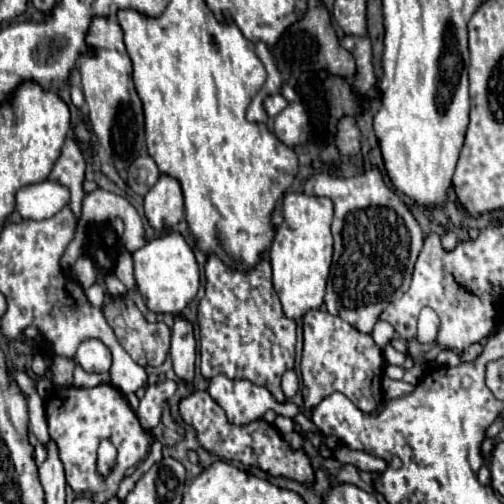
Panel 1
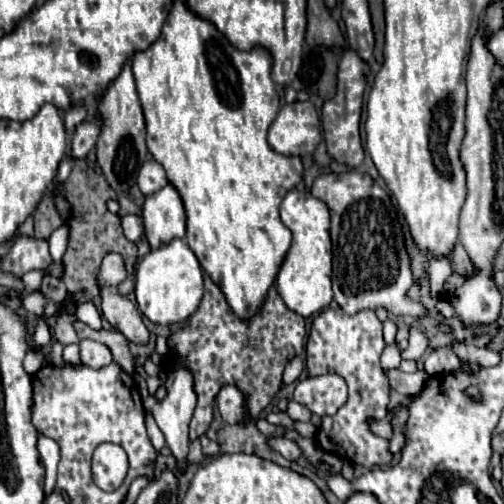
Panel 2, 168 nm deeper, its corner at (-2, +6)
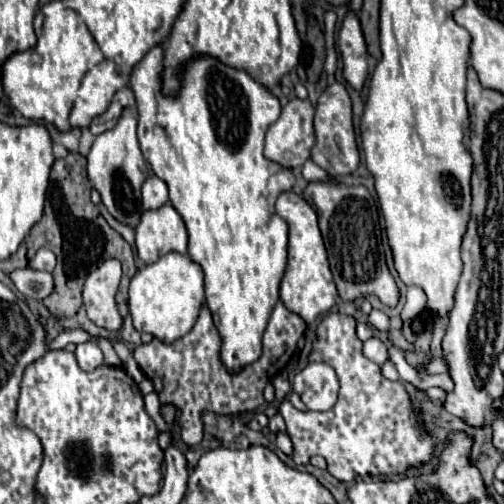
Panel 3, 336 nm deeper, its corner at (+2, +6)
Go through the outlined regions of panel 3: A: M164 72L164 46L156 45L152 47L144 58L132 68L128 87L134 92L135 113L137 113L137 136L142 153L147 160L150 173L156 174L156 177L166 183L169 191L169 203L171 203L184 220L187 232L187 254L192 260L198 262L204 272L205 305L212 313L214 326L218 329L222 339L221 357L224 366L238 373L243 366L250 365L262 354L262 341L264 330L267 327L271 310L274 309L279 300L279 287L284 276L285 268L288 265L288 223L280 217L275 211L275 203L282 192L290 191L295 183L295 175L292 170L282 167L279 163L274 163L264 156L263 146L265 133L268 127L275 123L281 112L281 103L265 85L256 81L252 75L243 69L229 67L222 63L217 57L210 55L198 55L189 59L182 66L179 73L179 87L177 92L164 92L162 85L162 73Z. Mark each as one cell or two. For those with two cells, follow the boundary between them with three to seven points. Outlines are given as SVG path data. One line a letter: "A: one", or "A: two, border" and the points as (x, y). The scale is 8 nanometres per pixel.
A: one

